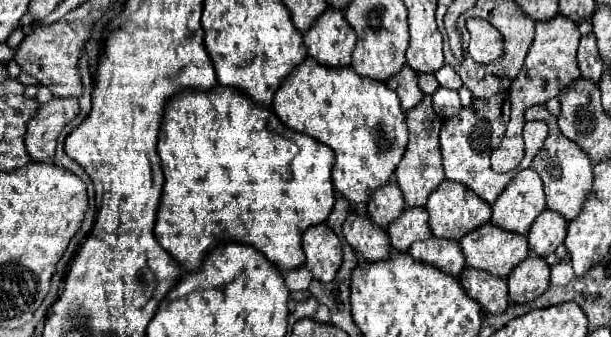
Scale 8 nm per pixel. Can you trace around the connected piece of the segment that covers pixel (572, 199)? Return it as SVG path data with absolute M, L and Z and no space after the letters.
M532 106L526 112L526 120L542 120L548 124L548 136L544 146L538 150L538 154L532 160L532 168L538 172L538 176L544 182L544 192L546 192L546 200L548 200L548 208L562 214L568 222L574 220L584 206L584 200L588 198L590 190L592 190L592 162L586 156L586 152L582 152L582 148L578 148L572 140L566 140L566 136L562 136L562 132L558 132L558 124L556 118L542 106Z

